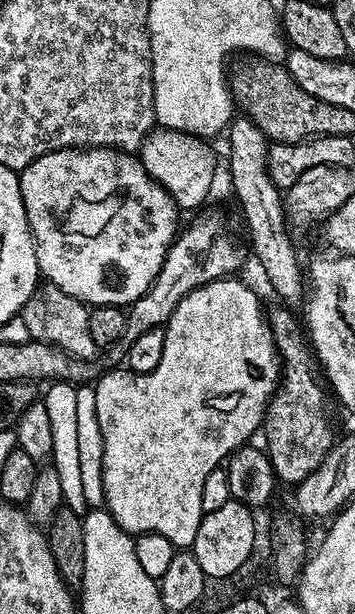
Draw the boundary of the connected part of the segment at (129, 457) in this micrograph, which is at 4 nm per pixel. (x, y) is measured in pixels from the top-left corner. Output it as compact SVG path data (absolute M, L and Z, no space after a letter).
M211 278L207 283L201 285L197 290L193 290L189 294L185 294L185 298L181 298L181 302L177 306L177 310L173 310L173 314L166 322L165 334L165 354L161 354L161 362L157 362L157 370L152 372L132 372L130 370L122 370L123 372L115 372L119 370L107 370L107 372L98 377L94 381L93 387L95 390L95 397L97 398L97 422L101 422L101 436L105 442L105 458L103 459L103 481L105 482L105 508L106 511L111 513L111 516L117 522L117 526L121 526L121 530L132 534L142 534L144 532L156 532L161 534L165 538L169 538L169 542L174 544L176 549L187 550L190 549L191 543L197 538L197 526L201 526L203 521L203 507L201 506L201 489L205 487L205 477L210 474L215 468L220 467L226 461L227 457L232 452L236 452L244 444L248 443L252 439L251 435L260 431L263 423L263 416L267 412L267 404L270 402L272 396L275 395L275 390L279 386L281 379L281 361L279 358L279 351L275 349L275 339L271 333L271 325L267 322L267 312L263 304L259 301L259 296L250 288L247 284L242 284L239 280L231 280L235 278Z

